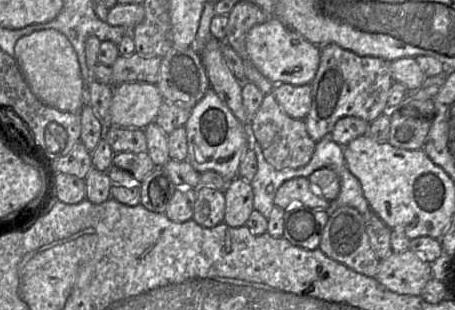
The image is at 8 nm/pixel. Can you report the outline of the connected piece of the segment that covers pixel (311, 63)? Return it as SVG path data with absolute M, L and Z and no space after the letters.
M275 16L249 30L246 51L250 61L273 84L311 84L320 63L320 47L307 41Z

